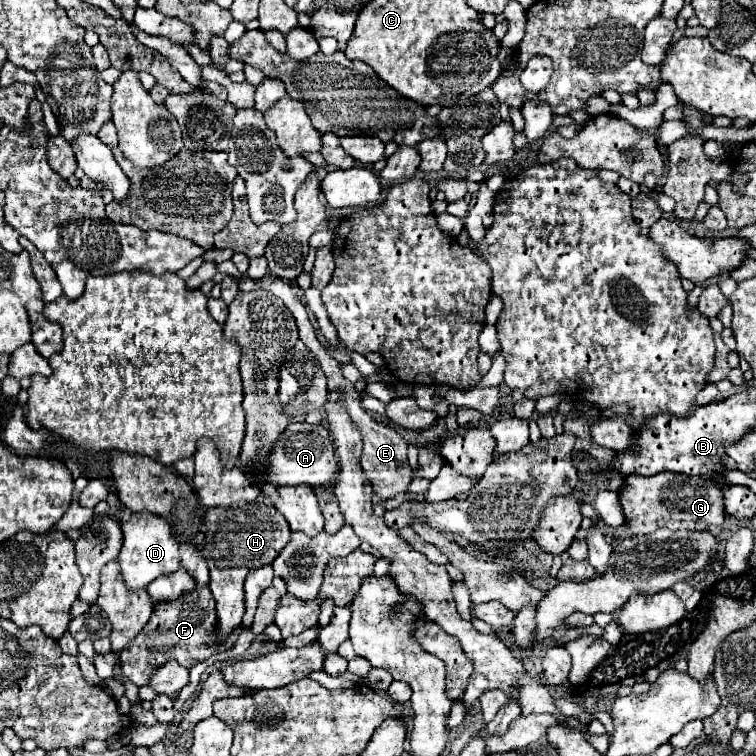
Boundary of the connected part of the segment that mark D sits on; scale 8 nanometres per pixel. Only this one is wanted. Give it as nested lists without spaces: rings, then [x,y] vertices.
[[[146,512],[134,514],[128,522],[122,524],[122,532],[124,532],[124,544],[122,544],[118,562],[120,562],[122,578],[128,590],[146,588],[158,576],[168,576],[178,570],[180,566],[178,542],[172,536],[172,530],[166,520],[162,520],[160,516],[146,514]]]

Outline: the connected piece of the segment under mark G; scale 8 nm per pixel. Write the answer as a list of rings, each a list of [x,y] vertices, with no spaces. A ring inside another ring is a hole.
[[[660,472],[654,476],[630,474],[624,478],[620,488],[620,504],[626,516],[626,526],[632,534],[650,534],[656,528],[690,528],[690,530],[708,530],[720,528],[724,522],[724,504],[720,488],[698,476],[682,476],[676,472]]]

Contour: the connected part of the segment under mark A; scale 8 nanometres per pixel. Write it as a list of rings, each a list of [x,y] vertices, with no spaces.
[[[306,422],[288,424],[278,444],[274,446],[270,464],[264,470],[264,480],[276,486],[298,486],[298,484],[322,486],[322,484],[336,482],[336,478],[338,478],[338,458],[330,432],[322,424],[312,426]]]

